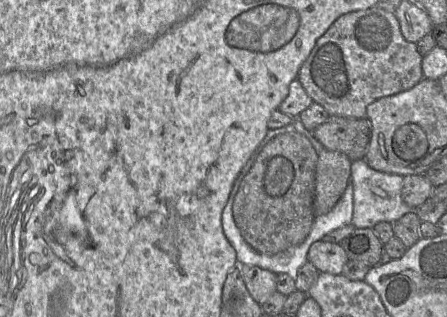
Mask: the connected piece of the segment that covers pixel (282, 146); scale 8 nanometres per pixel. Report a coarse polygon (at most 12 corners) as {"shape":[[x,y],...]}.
{"shape":[[296,131],[258,148],[228,202],[245,241],[305,241],[318,153]]}

